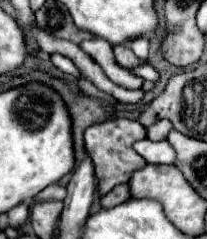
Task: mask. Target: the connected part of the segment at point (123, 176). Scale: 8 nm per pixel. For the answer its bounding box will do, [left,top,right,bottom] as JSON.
[84,118,146,196]

